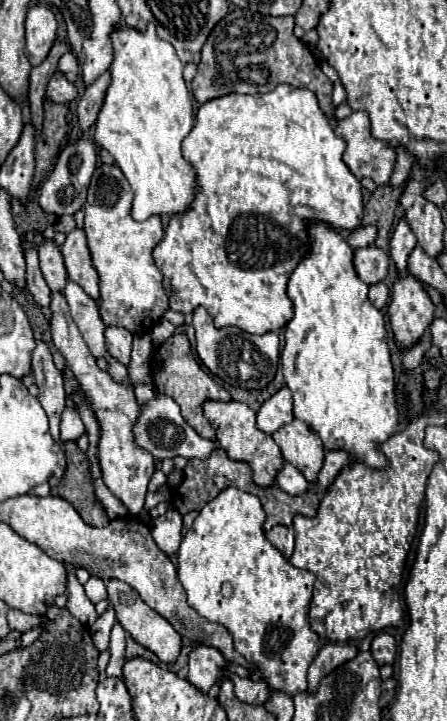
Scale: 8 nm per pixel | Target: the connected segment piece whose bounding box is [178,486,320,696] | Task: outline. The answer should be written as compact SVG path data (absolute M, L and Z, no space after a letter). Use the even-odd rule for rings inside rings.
M234 486L224 488L214 500L210 500L210 502L200 510L200 514L198 514L198 518L194 520L192 528L190 528L188 534L184 536L184 540L182 540L182 544L180 544L180 550L178 550L178 578L180 578L180 582L182 582L182 586L184 586L186 594L188 594L188 604L190 604L200 616L208 618L210 622L224 624L224 626L230 630L230 634L234 636L234 646L236 646L236 650L238 650L248 662L254 662L254 664L256 664L256 668L258 668L256 678L268 680L270 688L276 690L276 692L282 692L282 694L286 694L286 696L294 696L296 692L306 692L306 688L308 688L306 672L308 672L308 666L312 664L314 656L316 656L318 650L320 650L318 634L314 634L314 632L310 630L310 624L308 624L308 604L310 604L310 588L312 588L312 584L314 584L314 574L310 574L310 572L306 572L306 570L300 570L300 568L294 568L294 566L266 540L264 528L262 528L264 520L266 520L266 514L264 514L264 510L262 510L262 504L260 504L258 496L248 494L248 492L242 492L242 490L234 488ZM224 584L230 586L230 592L224 592Z

